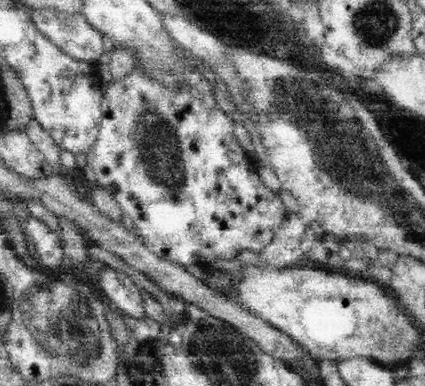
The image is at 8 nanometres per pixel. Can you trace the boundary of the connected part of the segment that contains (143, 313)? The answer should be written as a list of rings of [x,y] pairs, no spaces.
[[[107,266],[101,274],[100,292],[118,311],[136,320],[148,320],[145,296],[122,271]]]

